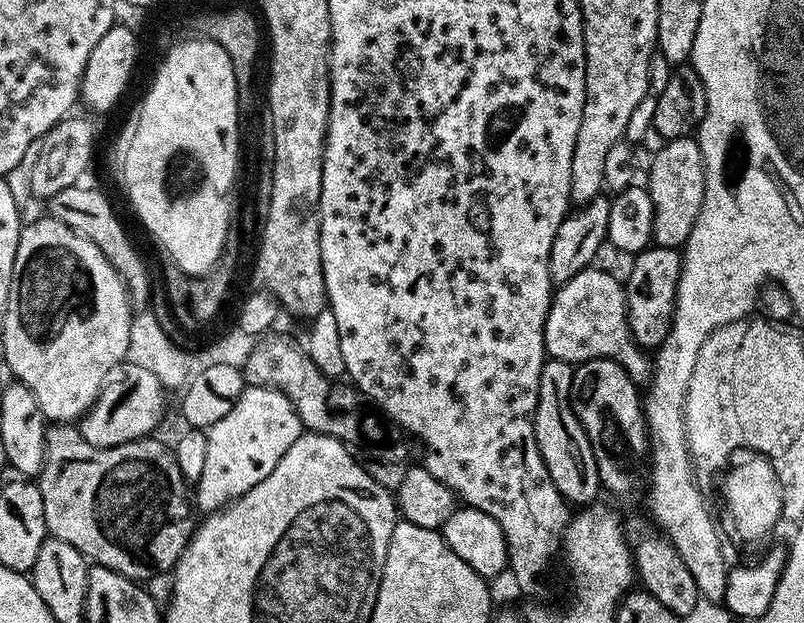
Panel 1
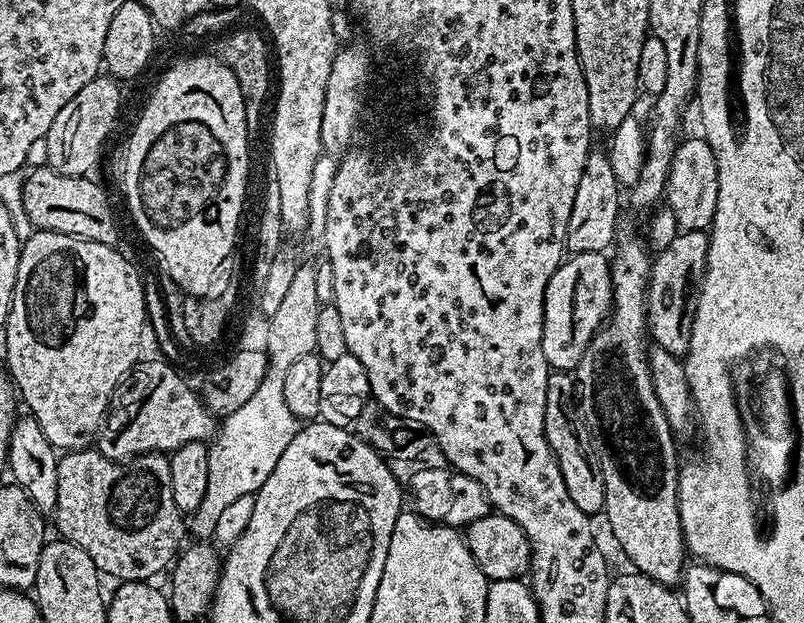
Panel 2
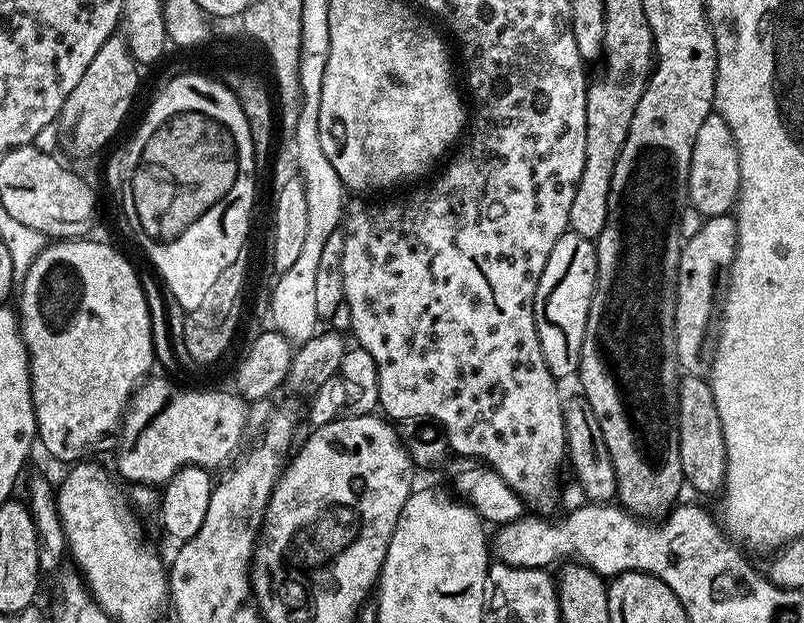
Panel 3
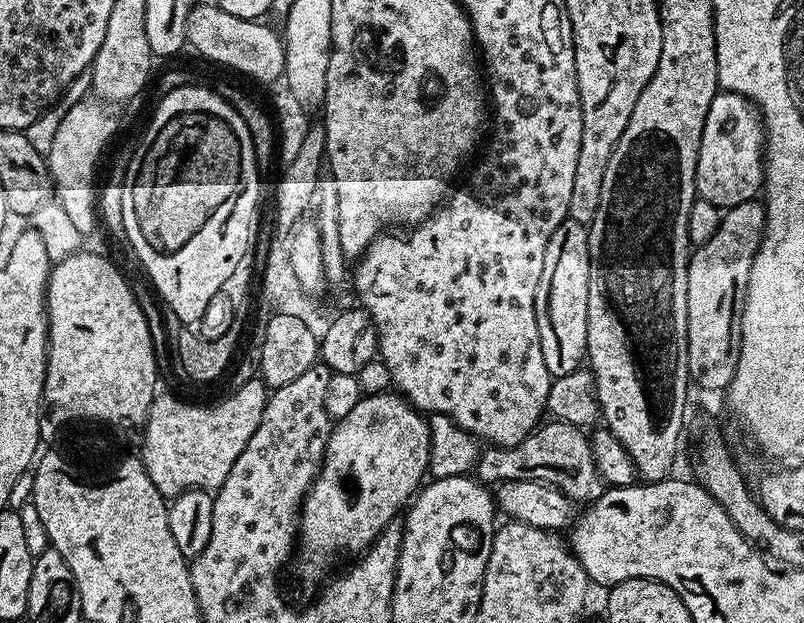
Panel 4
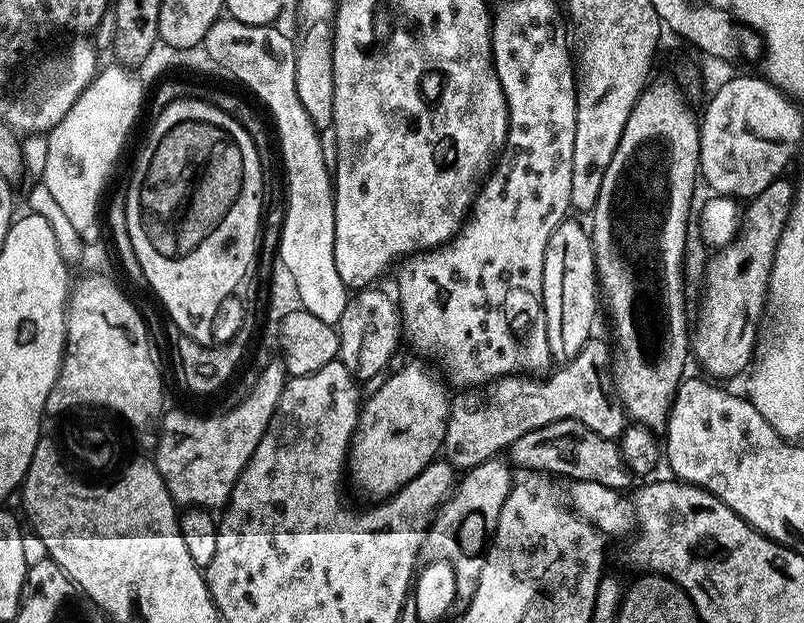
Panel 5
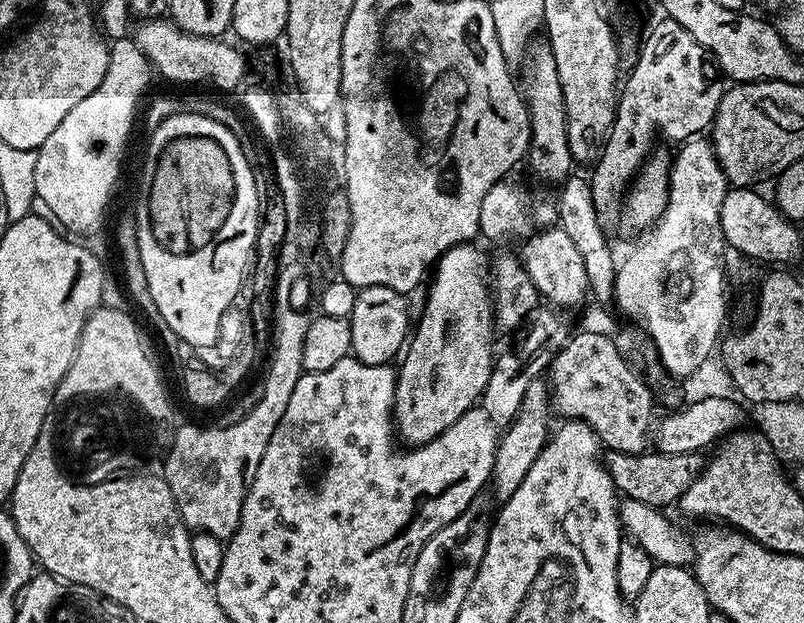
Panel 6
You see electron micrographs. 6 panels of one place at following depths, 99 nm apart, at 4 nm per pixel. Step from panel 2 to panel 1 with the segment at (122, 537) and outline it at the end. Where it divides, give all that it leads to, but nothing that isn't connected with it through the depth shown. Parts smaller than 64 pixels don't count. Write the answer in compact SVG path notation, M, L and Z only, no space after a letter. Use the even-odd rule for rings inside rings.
M52 422L44 429L44 465L38 483L47 533L74 546L91 563L137 582L162 572L171 573L194 530L193 523L187 522L193 512L190 490L178 470L176 455L156 439L131 440L112 448L100 448L90 446L79 427Z

